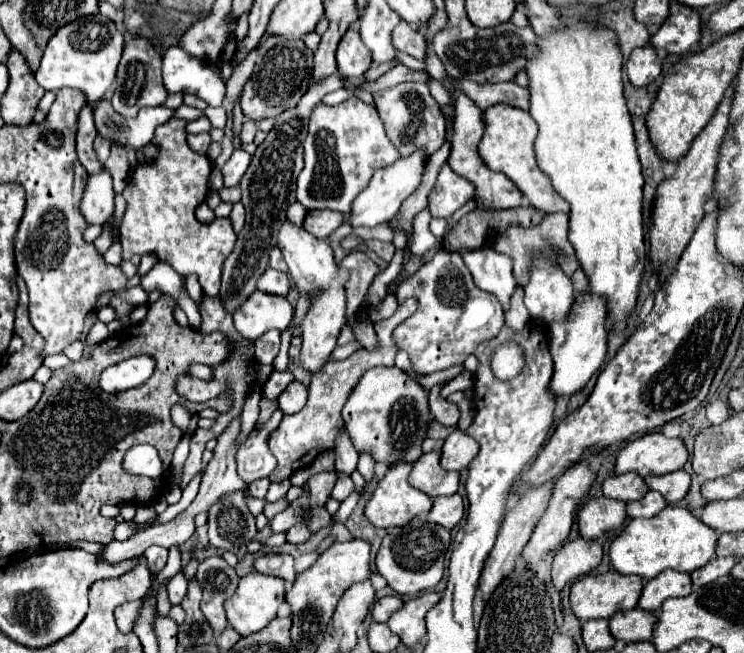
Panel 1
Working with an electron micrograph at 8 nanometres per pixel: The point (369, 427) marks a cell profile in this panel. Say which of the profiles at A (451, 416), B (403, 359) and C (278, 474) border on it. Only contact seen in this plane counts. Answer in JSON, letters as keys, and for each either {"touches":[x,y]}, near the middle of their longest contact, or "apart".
{"A":{"touches":[429,406]},"B":{"touches":[401,369]},"C":{"touches":[356,385]}}

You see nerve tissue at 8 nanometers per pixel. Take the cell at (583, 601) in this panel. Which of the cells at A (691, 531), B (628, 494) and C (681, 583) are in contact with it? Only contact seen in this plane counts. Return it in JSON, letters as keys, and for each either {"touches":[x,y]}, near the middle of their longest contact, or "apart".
{"A":{"touches":[631,574]},"B":"apart","C":{"touches":[640,594]}}

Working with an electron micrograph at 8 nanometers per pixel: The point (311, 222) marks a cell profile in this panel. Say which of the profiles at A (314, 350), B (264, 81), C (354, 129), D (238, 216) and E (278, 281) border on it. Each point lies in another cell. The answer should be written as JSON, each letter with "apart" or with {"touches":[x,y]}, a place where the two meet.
{"A":{"touches":[312,234]},"B":"apart","C":{"touches":[328,209]},"D":"apart","E":"apart"}

